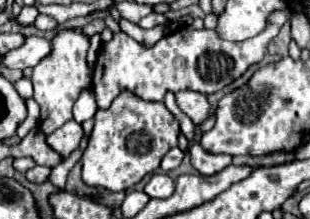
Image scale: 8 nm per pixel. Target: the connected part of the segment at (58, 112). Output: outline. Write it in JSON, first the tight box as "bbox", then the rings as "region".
{"bbox":[33,31,91,135],"region":[[[59,31],[55,39],[51,41],[53,51],[49,57],[45,57],[37,67],[33,67],[33,89],[35,95],[33,99],[41,107],[41,121],[39,121],[39,131],[43,135],[51,135],[55,129],[65,125],[69,119],[73,119],[71,107],[77,101],[79,93],[83,89],[91,87],[91,69],[85,61],[87,49],[89,49],[89,39],[81,31]]]}

